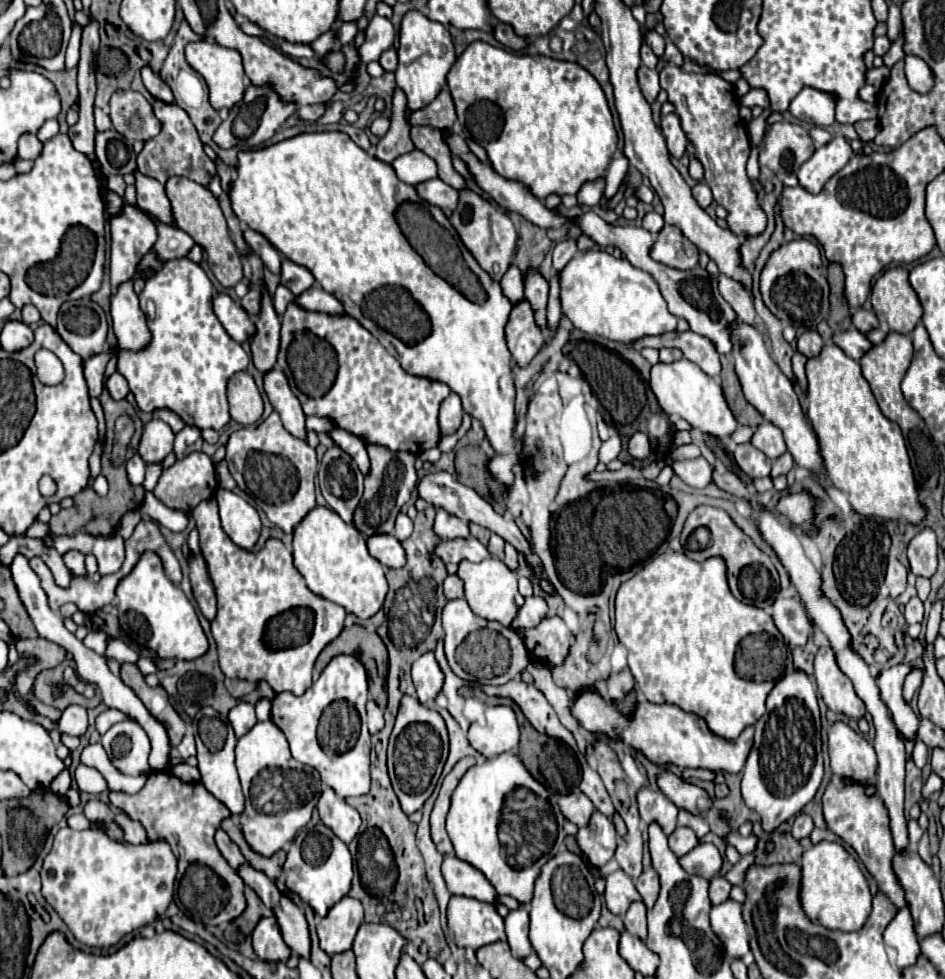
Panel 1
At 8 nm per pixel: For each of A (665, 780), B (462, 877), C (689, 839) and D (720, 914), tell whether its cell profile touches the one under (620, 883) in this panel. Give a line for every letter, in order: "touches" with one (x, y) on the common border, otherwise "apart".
A: apart
B: apart
C: apart
D: apart

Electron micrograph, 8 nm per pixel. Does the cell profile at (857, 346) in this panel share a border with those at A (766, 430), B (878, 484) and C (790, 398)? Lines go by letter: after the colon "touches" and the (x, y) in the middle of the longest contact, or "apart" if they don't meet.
A: apart
B: touches (845, 352)
C: apart

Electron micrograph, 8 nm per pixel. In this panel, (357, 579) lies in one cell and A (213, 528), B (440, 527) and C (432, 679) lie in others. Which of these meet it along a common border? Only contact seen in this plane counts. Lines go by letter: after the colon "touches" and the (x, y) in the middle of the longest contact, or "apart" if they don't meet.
A: touches (310, 588)
B: apart
C: apart

